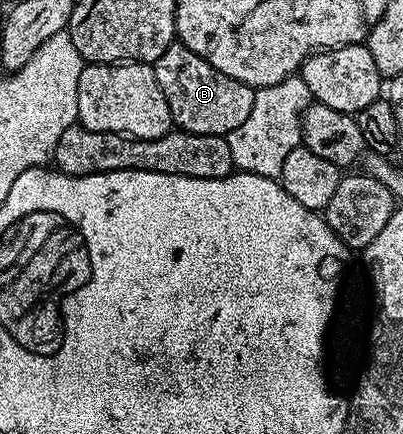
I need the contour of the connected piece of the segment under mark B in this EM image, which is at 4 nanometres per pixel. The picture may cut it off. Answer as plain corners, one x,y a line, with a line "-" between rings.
180,42
170,44
152,67
164,98
168,98
168,110
172,110
172,118
181,131
227,137
252,111
255,89
236,82
236,78
228,78
228,74
220,74
220,70

